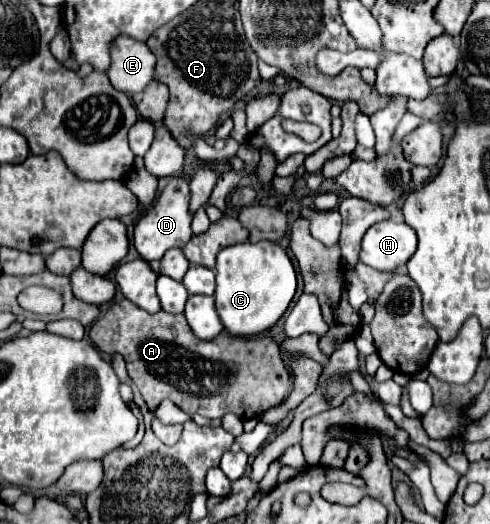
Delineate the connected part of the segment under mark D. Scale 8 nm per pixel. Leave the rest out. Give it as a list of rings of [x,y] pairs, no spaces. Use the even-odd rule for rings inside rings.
[[[172,179],[166,185],[166,189],[160,193],[160,197],[156,199],[154,207],[136,223],[136,227],[134,227],[134,247],[144,261],[160,259],[168,249],[184,247],[190,241],[190,237],[192,237],[192,229],[190,229],[192,217],[188,213],[188,201],[190,201],[188,183],[184,179]]]

